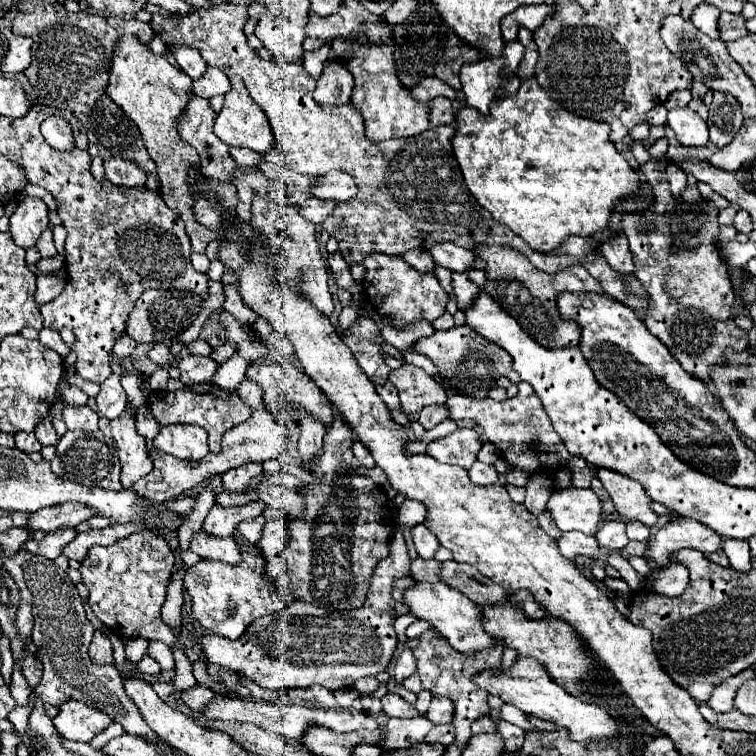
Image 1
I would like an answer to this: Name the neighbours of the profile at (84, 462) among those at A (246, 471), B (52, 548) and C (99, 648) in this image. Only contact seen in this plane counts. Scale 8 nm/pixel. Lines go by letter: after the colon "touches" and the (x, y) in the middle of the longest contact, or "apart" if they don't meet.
A: apart
B: apart
C: apart

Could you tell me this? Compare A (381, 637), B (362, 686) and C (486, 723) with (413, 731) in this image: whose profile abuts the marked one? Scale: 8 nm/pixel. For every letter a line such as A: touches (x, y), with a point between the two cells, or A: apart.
A: apart
B: apart
C: apart

